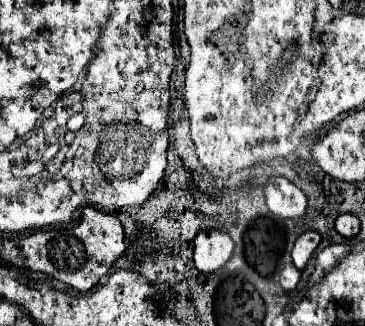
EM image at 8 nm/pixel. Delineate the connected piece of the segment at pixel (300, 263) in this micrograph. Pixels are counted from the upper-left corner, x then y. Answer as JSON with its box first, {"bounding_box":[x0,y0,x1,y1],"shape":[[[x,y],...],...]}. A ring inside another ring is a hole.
{"bounding_box":[293,231,321,269],"shape":[[[317,231],[301,233],[295,241],[295,247],[293,247],[293,265],[297,269],[303,269],[319,243],[321,243],[321,237],[319,237]]]}

